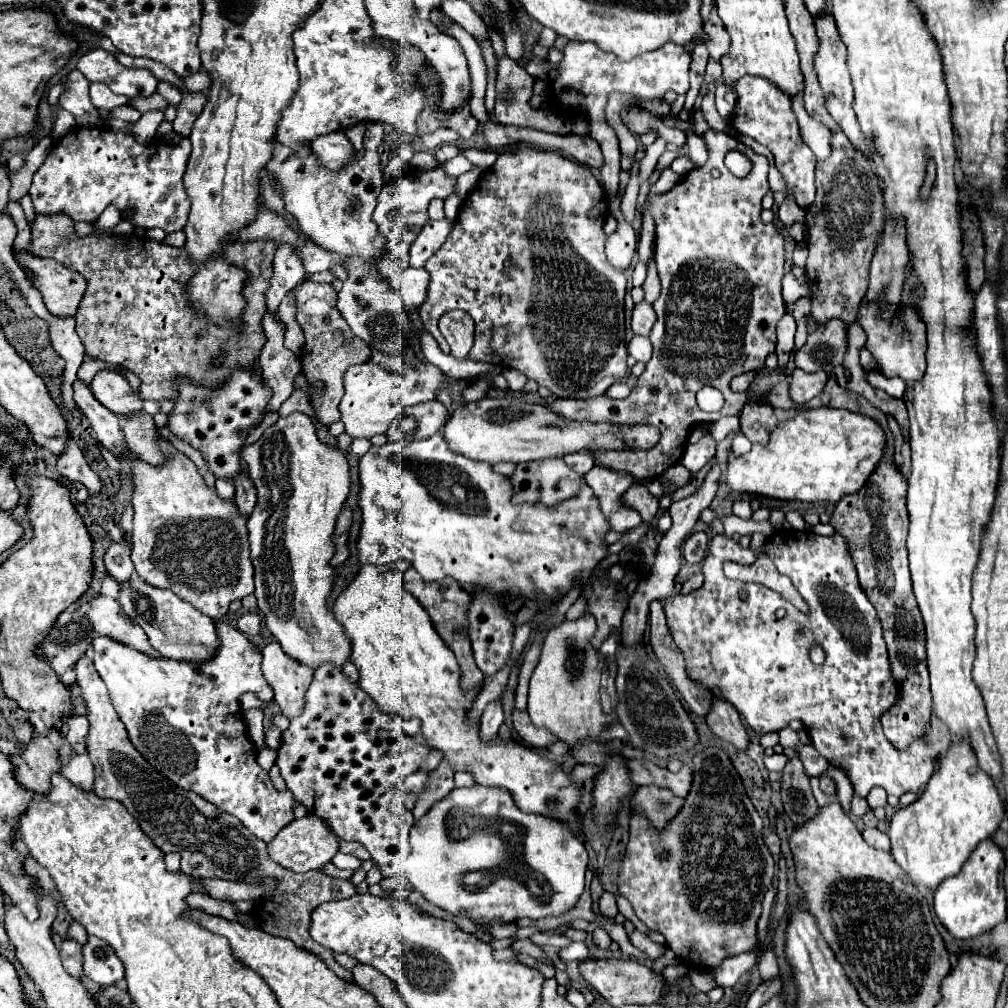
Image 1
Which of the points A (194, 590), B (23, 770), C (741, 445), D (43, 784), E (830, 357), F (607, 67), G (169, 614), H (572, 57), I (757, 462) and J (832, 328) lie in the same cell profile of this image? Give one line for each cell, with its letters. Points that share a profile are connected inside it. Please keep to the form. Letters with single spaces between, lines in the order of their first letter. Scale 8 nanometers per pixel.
A
B D
C
E J
F H
G
I

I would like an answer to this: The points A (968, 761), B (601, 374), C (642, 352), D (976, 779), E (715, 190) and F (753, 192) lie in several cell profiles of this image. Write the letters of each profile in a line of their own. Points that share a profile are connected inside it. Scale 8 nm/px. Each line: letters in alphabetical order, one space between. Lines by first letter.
A D
B
C
E F

